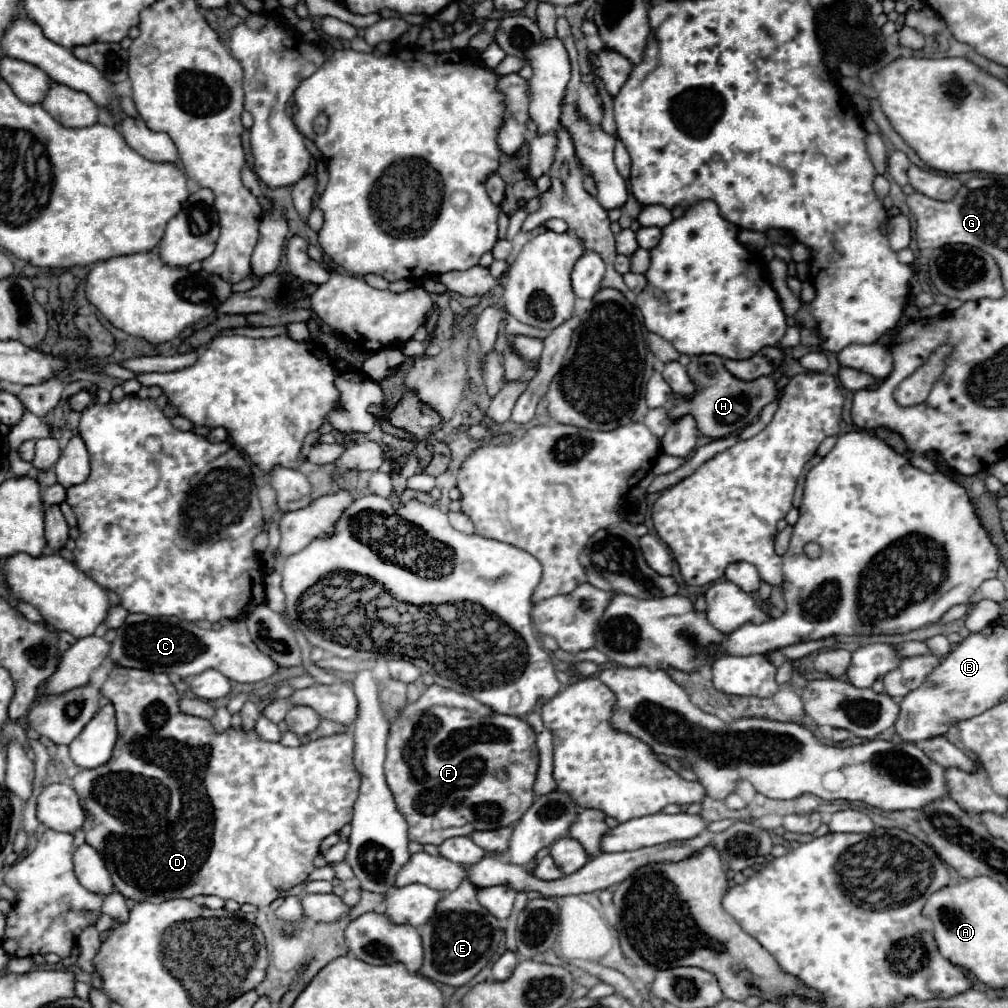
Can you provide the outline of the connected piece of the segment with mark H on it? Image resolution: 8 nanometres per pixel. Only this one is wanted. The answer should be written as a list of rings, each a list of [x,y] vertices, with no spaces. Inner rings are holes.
[[[695,356],[687,366],[687,374],[695,384],[693,398],[673,396],[673,408],[669,408],[669,420],[677,422],[679,418],[691,414],[697,422],[697,430],[709,438],[725,438],[741,432],[745,426],[753,422],[761,414],[761,410],[775,398],[775,380],[773,378],[759,378],[753,382],[745,382],[735,378],[727,368],[721,356]]]

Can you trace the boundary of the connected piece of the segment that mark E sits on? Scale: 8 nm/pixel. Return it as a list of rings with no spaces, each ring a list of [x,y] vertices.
[[[463,880],[457,890],[447,892],[439,900],[439,906],[435,908],[435,916],[419,928],[425,948],[425,960],[419,972],[425,978],[449,986],[463,986],[483,966],[489,964],[491,956],[495,956],[503,930],[499,920],[477,902],[475,892],[477,886],[473,886],[469,880]]]

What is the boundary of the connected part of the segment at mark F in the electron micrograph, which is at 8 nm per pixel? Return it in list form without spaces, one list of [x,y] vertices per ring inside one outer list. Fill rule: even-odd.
[[[425,700],[409,704],[403,710],[403,714],[395,722],[391,722],[389,740],[387,740],[387,760],[385,760],[385,778],[387,778],[387,784],[393,792],[393,796],[395,796],[399,812],[405,816],[405,820],[409,824],[409,840],[419,842],[419,844],[431,844],[431,836],[429,836],[431,830],[461,826],[461,824],[467,824],[467,822],[473,822],[477,830],[495,830],[495,828],[503,828],[503,826],[513,826],[535,800],[533,782],[535,782],[539,758],[533,750],[533,738],[535,738],[533,728],[527,722],[523,722],[517,716],[495,714],[485,706],[481,706],[479,712],[469,712],[465,708],[453,708],[453,706],[429,706],[429,708],[425,708]]]

